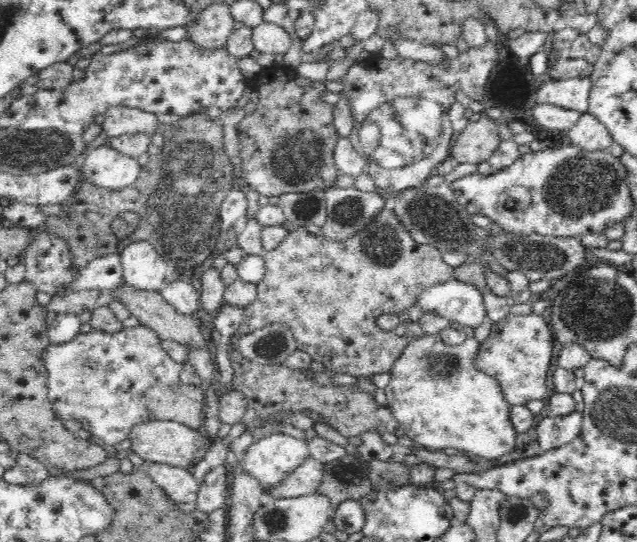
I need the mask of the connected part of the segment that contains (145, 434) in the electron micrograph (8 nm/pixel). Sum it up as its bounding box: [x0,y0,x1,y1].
[126,419,210,466]

